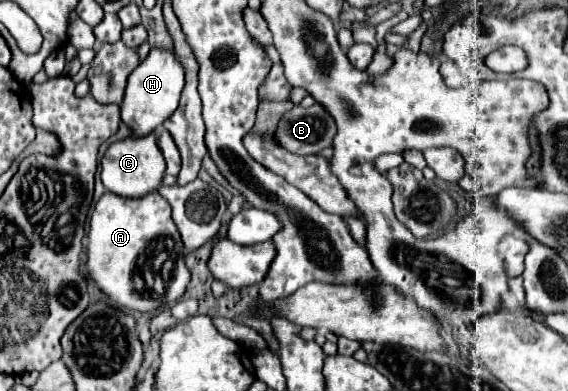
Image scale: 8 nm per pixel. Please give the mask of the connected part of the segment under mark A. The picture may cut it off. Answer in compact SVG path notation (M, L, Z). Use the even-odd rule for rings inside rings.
M153 190L143 198L123 198L111 192L105 192L95 204L91 222L89 222L89 242L87 242L87 268L97 286L111 298L119 308L133 308L139 312L157 310L161 304L177 302L189 284L189 270L185 266L183 242L177 232L177 226L171 218L171 206L163 196Z

